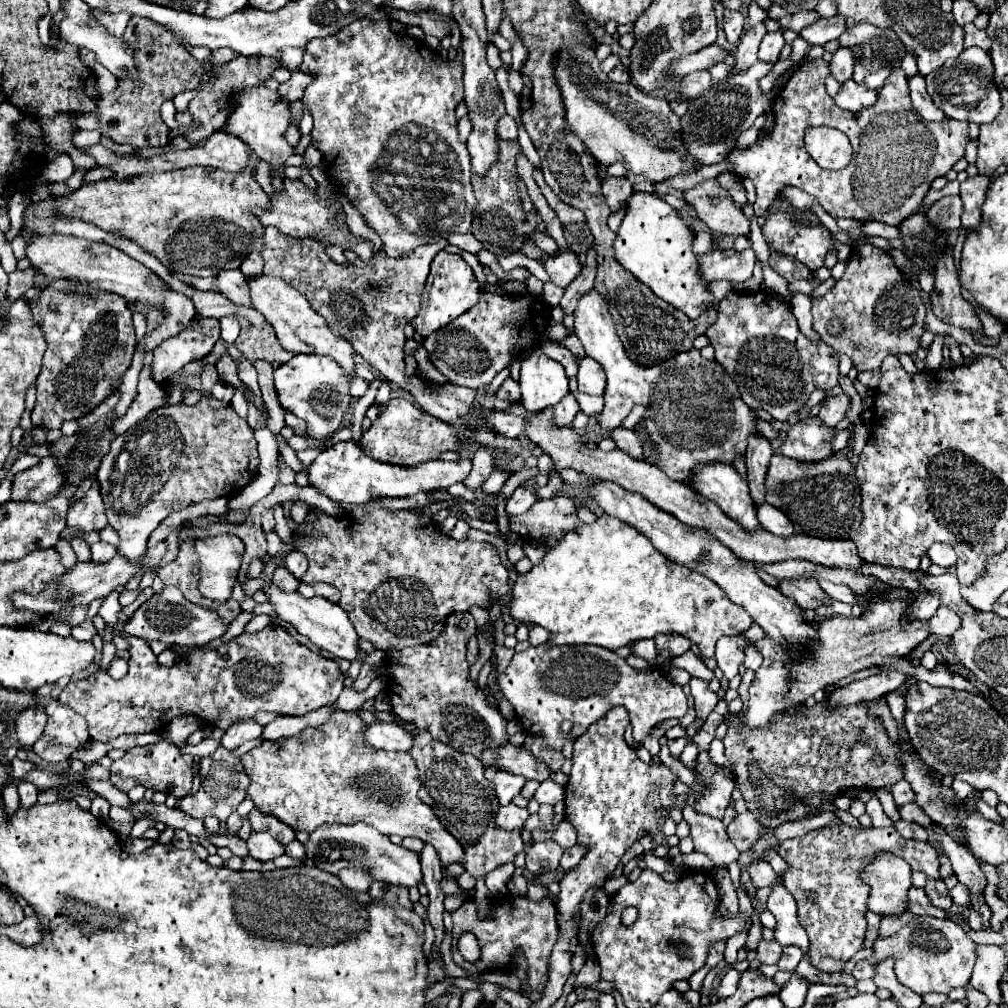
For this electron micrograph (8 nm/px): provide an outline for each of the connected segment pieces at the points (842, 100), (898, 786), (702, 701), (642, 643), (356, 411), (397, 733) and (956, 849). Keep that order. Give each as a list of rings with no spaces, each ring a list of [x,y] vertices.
[[[849,79],[847,83],[843,83],[843,89],[833,97],[835,103],[851,113],[857,113],[865,107],[871,107],[877,99],[877,89],[871,91],[869,87],[863,87],[859,83],[855,83],[853,79]]]
[[[905,779],[893,785],[893,799],[895,799],[895,803],[897,803],[899,807],[901,807],[903,803],[911,803],[911,801],[913,801],[915,793],[911,793],[909,787],[911,787],[911,785],[909,785]]]
[[[691,677],[689,685],[691,685],[691,695],[695,697],[695,711],[697,711],[695,721],[705,723],[707,715],[715,709],[715,705],[717,705],[719,699],[717,699],[717,695],[713,691],[709,691],[709,687],[707,687],[707,683],[703,679]]]
[[[639,639],[639,641],[631,643],[629,649],[631,649],[633,655],[637,655],[637,657],[649,661],[649,663],[653,663],[657,659],[657,647],[655,647],[653,639]]]
[[[374,379],[369,385],[366,393],[360,398],[354,398],[351,402],[351,408],[353,408],[353,420],[352,420],[352,438],[359,444],[359,440],[362,437],[362,422],[365,418],[367,409],[374,403],[379,385],[381,381]]]
[[[387,721],[367,723],[363,729],[363,739],[371,743],[371,747],[385,751],[407,751],[413,743],[411,735],[403,727]]]
[[[939,829],[939,847],[949,857],[957,879],[961,883],[965,883],[971,893],[979,893],[985,889],[987,879],[985,879],[979,863],[975,861],[975,857],[971,855],[971,851],[967,851],[967,847],[963,843],[959,843],[953,835],[947,835],[947,831]]]

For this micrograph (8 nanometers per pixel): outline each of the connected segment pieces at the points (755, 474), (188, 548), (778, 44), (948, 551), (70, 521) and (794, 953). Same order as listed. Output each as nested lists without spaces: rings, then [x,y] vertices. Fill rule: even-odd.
[[[755,433],[749,437],[749,445],[745,449],[745,461],[747,461],[747,473],[749,473],[749,491],[755,505],[761,505],[765,501],[765,473],[769,467],[769,459],[773,457],[773,445],[767,437]]]
[[[187,539],[179,547],[177,559],[159,569],[159,579],[165,585],[175,585],[177,589],[181,589],[185,599],[189,599],[191,603],[205,607],[205,601],[211,601],[211,599],[203,599],[199,595],[199,591],[197,591],[197,575],[195,575],[197,567],[195,567],[195,561],[197,561],[197,555],[195,555],[195,549],[193,549],[193,541]]]
[[[781,31],[765,33],[765,37],[763,37],[763,41],[761,41],[761,47],[759,47],[759,59],[761,59],[761,61],[777,63],[783,45],[785,45],[785,41],[783,41],[783,33],[781,33]]]
[[[935,543],[935,545],[931,545],[929,551],[927,551],[927,555],[929,555],[929,559],[931,559],[935,565],[941,565],[941,567],[953,565],[955,559],[957,559],[955,551],[953,551],[949,545],[945,545],[945,543]]]
[[[95,479],[91,489],[85,493],[85,497],[71,503],[71,509],[67,513],[67,533],[81,535],[83,531],[93,531],[93,529],[101,531],[105,525],[107,525],[107,515],[103,511],[101,491]]]
[[[783,947],[783,955],[781,955],[781,961],[777,963],[777,967],[781,971],[793,971],[797,967],[797,963],[801,961],[803,953],[799,947]]]

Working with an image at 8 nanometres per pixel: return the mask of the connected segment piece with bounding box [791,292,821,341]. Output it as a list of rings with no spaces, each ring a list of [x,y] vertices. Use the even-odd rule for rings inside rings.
[[[803,293],[791,294],[792,313],[797,319],[801,332],[812,341],[819,341],[820,335],[813,330],[811,300],[808,295]]]

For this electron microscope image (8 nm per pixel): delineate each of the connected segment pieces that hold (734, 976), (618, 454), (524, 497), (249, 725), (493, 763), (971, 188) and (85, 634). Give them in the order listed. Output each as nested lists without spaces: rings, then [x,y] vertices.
[[[729,967],[727,975],[721,979],[721,985],[717,989],[717,997],[719,999],[725,999],[725,997],[731,997],[735,991],[737,991],[737,985],[739,985],[739,979],[741,979],[741,971],[737,971],[735,967]]]
[[[515,401],[515,403],[509,403],[507,411],[523,417],[523,433],[533,443],[541,445],[543,451],[547,451],[553,457],[553,463],[557,469],[573,467],[579,473],[585,473],[589,477],[607,479],[607,481],[613,481],[613,483],[625,487],[627,491],[639,493],[645,499],[649,499],[653,505],[675,515],[681,523],[685,523],[689,527],[703,527],[703,529],[711,531],[713,537],[717,537],[725,547],[735,551],[735,555],[745,561],[767,565],[767,563],[787,561],[787,559],[809,559],[813,563],[845,567],[845,569],[861,569],[865,565],[865,561],[859,559],[857,547],[851,539],[819,539],[819,537],[811,537],[811,535],[791,535],[789,539],[785,539],[785,537],[771,535],[769,531],[763,531],[763,527],[757,527],[755,531],[743,531],[743,527],[739,527],[739,523],[729,519],[713,501],[699,495],[691,485],[667,479],[667,475],[663,475],[663,471],[659,471],[659,467],[649,465],[643,459],[641,461],[633,459],[629,453],[625,453],[621,449],[615,449],[609,453],[605,453],[601,449],[589,449],[587,445],[581,443],[581,437],[573,429],[555,427],[551,423],[553,407],[547,407],[547,411],[537,411],[535,415],[531,415],[529,411],[525,411],[521,401]]]
[[[527,483],[519,485],[519,487],[515,489],[515,493],[511,495],[511,499],[507,501],[507,505],[505,505],[507,517],[523,515],[535,501],[537,501],[537,499],[535,499],[535,487],[527,487]]]
[[[245,719],[245,721],[241,721],[241,723],[237,723],[225,731],[221,745],[225,745],[227,749],[237,749],[241,743],[259,737],[263,733],[263,729],[265,729],[265,725],[259,725],[253,719]]]
[[[511,743],[499,747],[499,751],[495,751],[495,755],[491,755],[491,751],[487,751],[487,755],[483,755],[483,759],[479,759],[485,769],[487,767],[499,767],[501,771],[511,771],[513,775],[523,775],[525,779],[535,779],[535,781],[545,781],[549,777],[549,767],[535,759],[525,747],[515,747]]]
[[[975,175],[975,177],[967,177],[961,183],[961,201],[963,201],[963,215],[961,215],[961,223],[963,227],[975,229],[981,221],[981,205],[985,201],[985,191],[989,187],[991,179],[987,175]]]
[[[85,621],[85,623],[81,623],[81,625],[77,625],[75,629],[73,629],[73,637],[75,639],[79,639],[79,641],[91,641],[93,637],[95,637],[95,627],[93,627],[93,623],[91,621]]]

